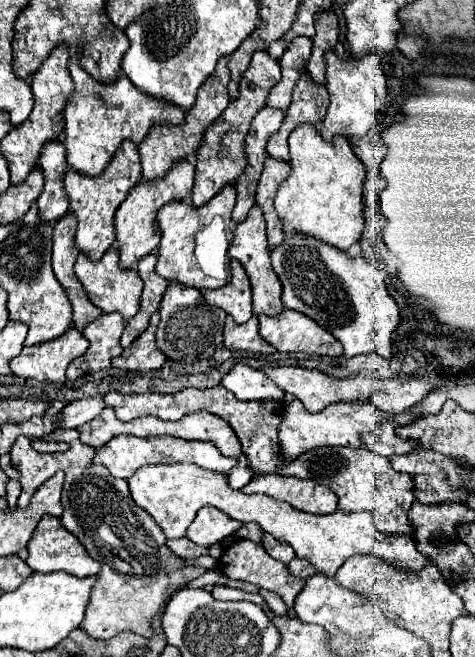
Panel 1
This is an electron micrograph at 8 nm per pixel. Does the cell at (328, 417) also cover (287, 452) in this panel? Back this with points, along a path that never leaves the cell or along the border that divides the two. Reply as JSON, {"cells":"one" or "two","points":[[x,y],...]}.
{"cells":"one","points":[[302,444]]}

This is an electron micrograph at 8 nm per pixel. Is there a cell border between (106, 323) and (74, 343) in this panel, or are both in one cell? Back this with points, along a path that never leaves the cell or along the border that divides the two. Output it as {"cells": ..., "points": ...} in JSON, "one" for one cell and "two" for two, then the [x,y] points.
{"cells":"two","points":[[67,383],[67,366],[69,366],[69,364],[75,358],[82,356],[89,347],[89,341],[85,338],[85,336],[83,336],[83,333]]}

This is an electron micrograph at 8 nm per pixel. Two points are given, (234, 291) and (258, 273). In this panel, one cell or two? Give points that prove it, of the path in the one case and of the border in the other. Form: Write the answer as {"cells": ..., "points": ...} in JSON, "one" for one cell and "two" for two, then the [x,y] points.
{"cells":"two","points":[[232,259],[236,258],[239,260],[249,277],[252,288],[254,315]]}

